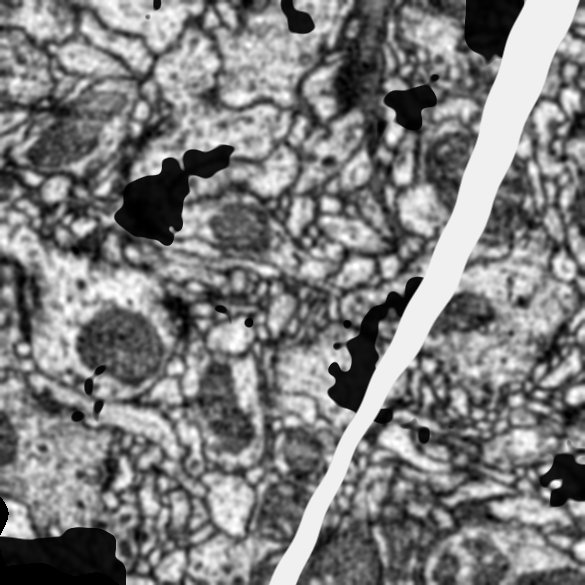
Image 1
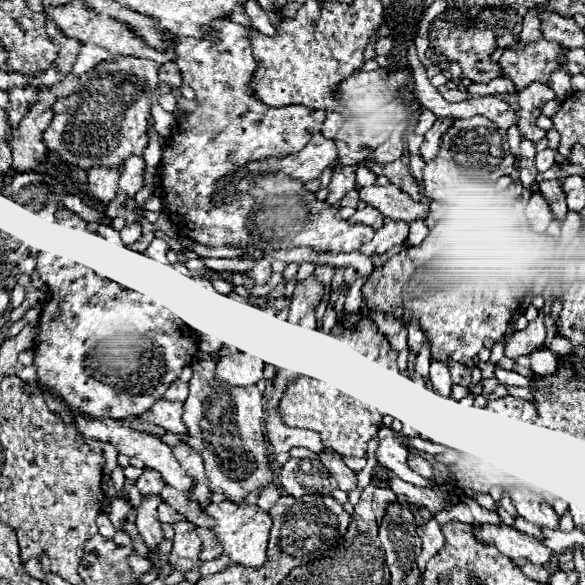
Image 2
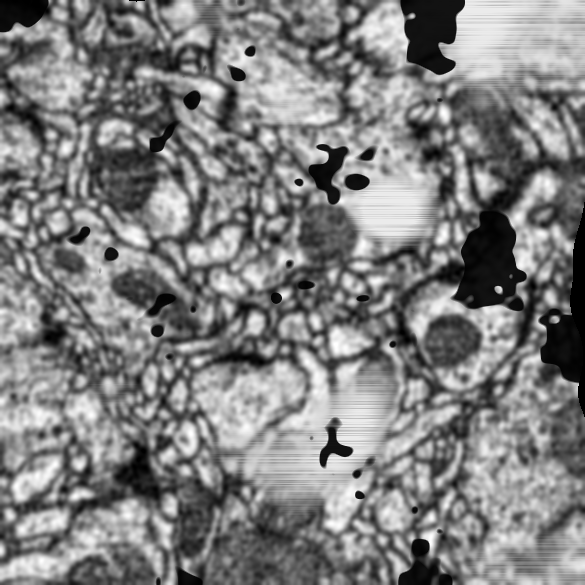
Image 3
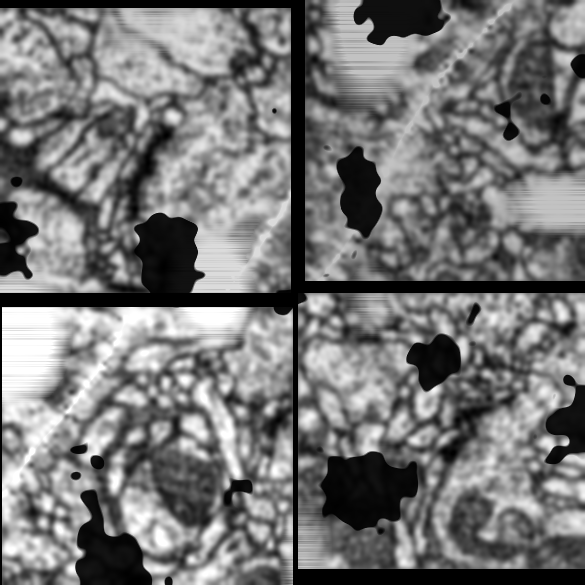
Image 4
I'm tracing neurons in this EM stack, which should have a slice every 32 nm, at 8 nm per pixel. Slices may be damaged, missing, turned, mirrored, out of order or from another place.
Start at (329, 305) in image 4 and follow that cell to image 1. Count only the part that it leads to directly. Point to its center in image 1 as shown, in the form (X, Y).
(286, 306)

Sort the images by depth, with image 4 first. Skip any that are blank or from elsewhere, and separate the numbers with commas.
4, 3, 2, 1

